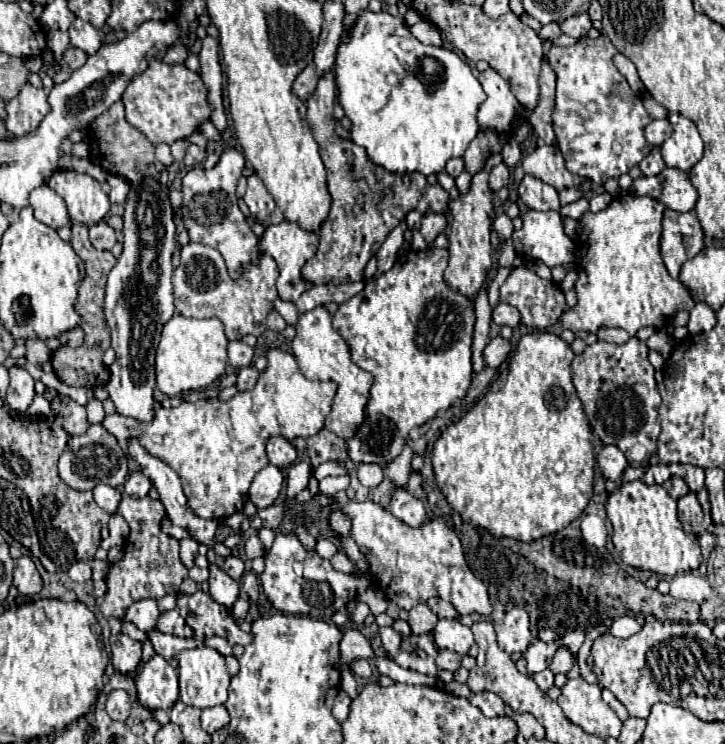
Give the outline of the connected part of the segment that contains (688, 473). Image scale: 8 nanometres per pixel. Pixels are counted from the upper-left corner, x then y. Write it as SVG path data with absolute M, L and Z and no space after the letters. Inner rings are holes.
M674 463L669 465L670 472L673 476L680 476L689 484L693 492L699 492L705 482L705 468L691 466L691 464Z

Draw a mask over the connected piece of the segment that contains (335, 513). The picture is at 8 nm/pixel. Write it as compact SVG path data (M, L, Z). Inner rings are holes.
M331 510L329 512L329 528L335 536L347 538L351 534L351 520L343 510Z

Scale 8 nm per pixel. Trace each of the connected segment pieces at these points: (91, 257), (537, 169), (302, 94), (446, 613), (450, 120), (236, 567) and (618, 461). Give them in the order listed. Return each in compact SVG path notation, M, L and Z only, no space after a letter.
M73 224L71 246L77 252L77 256L85 262L85 272L87 272L87 276L81 282L79 298L77 298L77 308L79 308L79 314L83 316L81 328L85 330L85 342L81 348L59 348L59 350L55 350L51 364L53 364L57 378L61 382L65 382L67 386L87 386L87 388L105 386L109 380L109 368L103 364L103 354L111 344L111 332L109 332L109 326L107 326L105 314L103 314L103 298L105 298L103 286L107 282L107 274L117 264L117 258L111 252L101 252L101 250L95 250L91 246L85 224Z
M539 146L521 162L523 170L557 190L577 188L587 178L567 172L563 156L557 146Z
M307 66L307 68L295 78L295 82L293 82L293 94L295 94L299 100L307 100L307 98L311 96L311 92L315 90L317 82L319 82L319 76L317 76L315 68L313 68L313 66Z
M429 598L429 600L427 600L427 606L429 606L439 618L455 618L455 616L457 616L453 604L449 604L449 602L445 602L445 600Z
M369 8L361 10L357 14L357 20L355 24L347 30L347 34L341 38L341 44L337 48L337 60L335 60L335 84L337 84L337 100L339 104L343 106L345 110L345 116L351 120L353 128L351 128L351 140L359 146L363 146L367 150L367 156L387 168L389 172L421 172L425 176L429 174L437 174L437 172L443 172L445 164L449 158L455 158L455 156L463 156L465 148L469 146L469 142L477 136L479 132L479 126L477 126L477 108L479 104L485 100L485 94L483 94L483 88L479 84L479 80L473 76L469 64L451 48L435 48L435 46L425 46L421 44L405 26L405 22L399 18L399 16L391 16L389 12L371 12Z
M229 556L225 558L225 564L223 564L223 570L233 578L233 580L241 580L243 578L243 572L245 572L245 564L241 558L235 558L235 556Z
M605 446L597 456L597 464L599 464L603 476L613 482L619 482L627 468L627 460L625 460L623 452L619 452L619 448L615 448L615 446Z

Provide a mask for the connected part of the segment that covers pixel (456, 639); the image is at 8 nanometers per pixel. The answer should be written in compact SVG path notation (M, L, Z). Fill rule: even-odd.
M439 620L435 626L435 642L443 650L453 650L461 656L469 652L469 648L475 644L471 628L463 626L457 620Z

